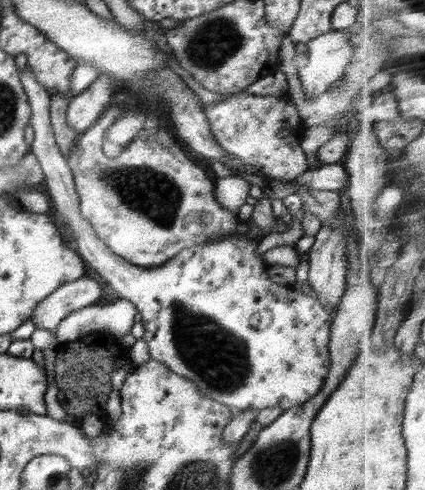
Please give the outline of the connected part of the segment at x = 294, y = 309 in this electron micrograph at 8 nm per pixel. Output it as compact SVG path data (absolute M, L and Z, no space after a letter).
M30 67L22 69L18 73L18 77L20 77L20 83L22 83L22 87L24 87L24 93L26 93L28 103L31 107L29 125L32 127L32 131L34 131L34 140L30 144L30 147L32 147L32 153L38 158L38 163L44 173L44 185L46 185L46 191L48 191L47 197L49 197L49 204L51 204L52 207L56 209L56 213L62 217L62 221L64 222L63 229L66 229L69 234L69 242L74 250L80 254L80 257L85 263L100 274L100 277L104 279L108 284L108 287L116 291L118 297L124 298L136 306L138 313L140 313L141 322L144 323L144 336L142 339L146 343L148 352L150 353L150 359L164 363L168 366L170 371L194 381L194 384L198 386L198 389L200 389L204 395L210 396L210 398L222 404L226 404L226 406L235 410L235 412L248 408L261 410L267 407L276 406L283 410L287 410L294 406L301 406L306 400L316 395L316 393L320 391L320 388L322 388L322 384L326 381L326 374L328 374L328 370L330 369L329 350L327 346L329 345L330 339L330 326L332 325L333 318L332 313L326 310L316 297L307 296L302 291L296 289L295 285L283 286L271 281L267 273L268 266L266 260L262 258L262 254L256 252L259 246L259 241L248 239L247 236L236 235L232 237L223 237L223 239L210 241L204 245L194 245L193 247L182 249L178 254L174 255L174 258L166 260L163 265L159 265L159 267L154 267L153 269L138 267L116 255L102 241L100 241L100 239L94 234L91 226L79 215L78 193L76 193L76 189L74 189L74 175L68 165L66 157L64 157L64 154L62 154L57 146L54 131L50 123L50 97L48 91L38 83L36 78L34 78L34 74L32 74Z

